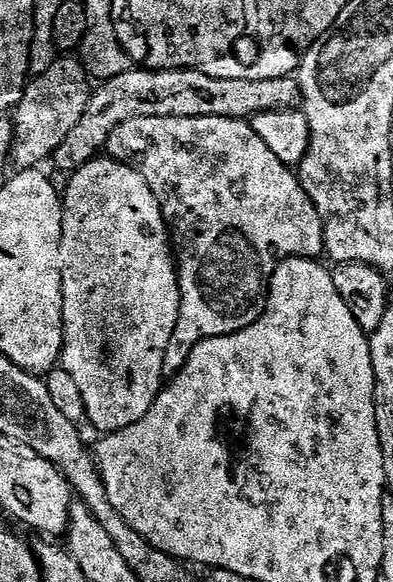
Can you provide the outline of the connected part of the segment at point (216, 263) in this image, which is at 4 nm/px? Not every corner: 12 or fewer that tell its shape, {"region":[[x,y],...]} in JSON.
{"region":[[249,120],[116,137],[174,192],[189,351],[256,323],[322,214]]}

